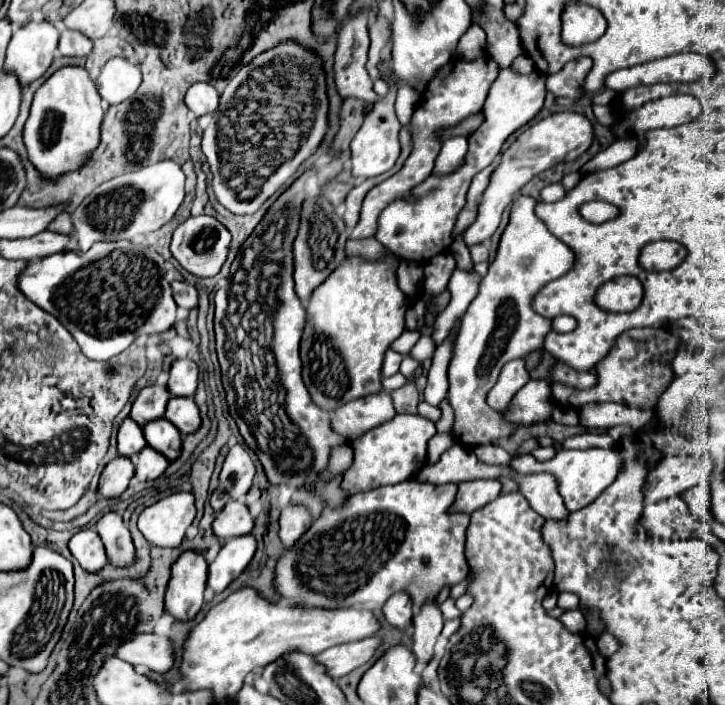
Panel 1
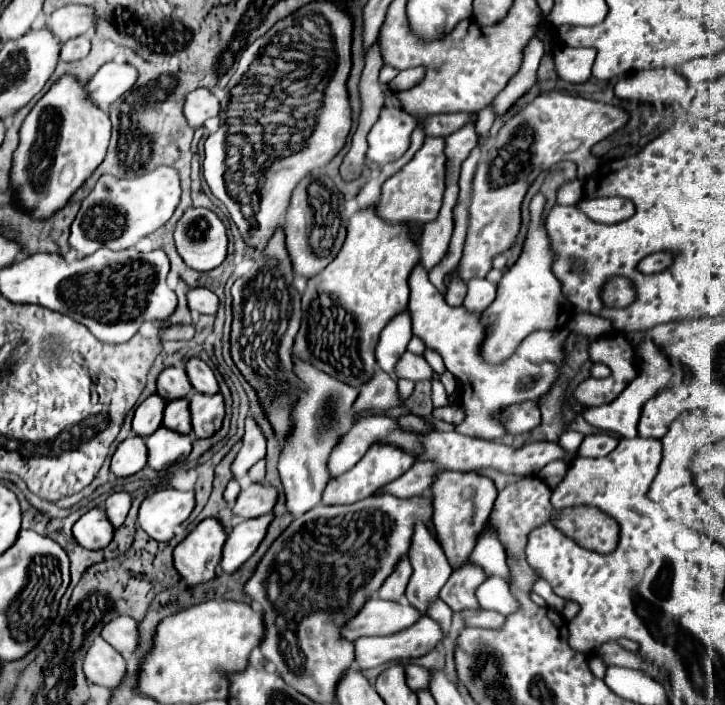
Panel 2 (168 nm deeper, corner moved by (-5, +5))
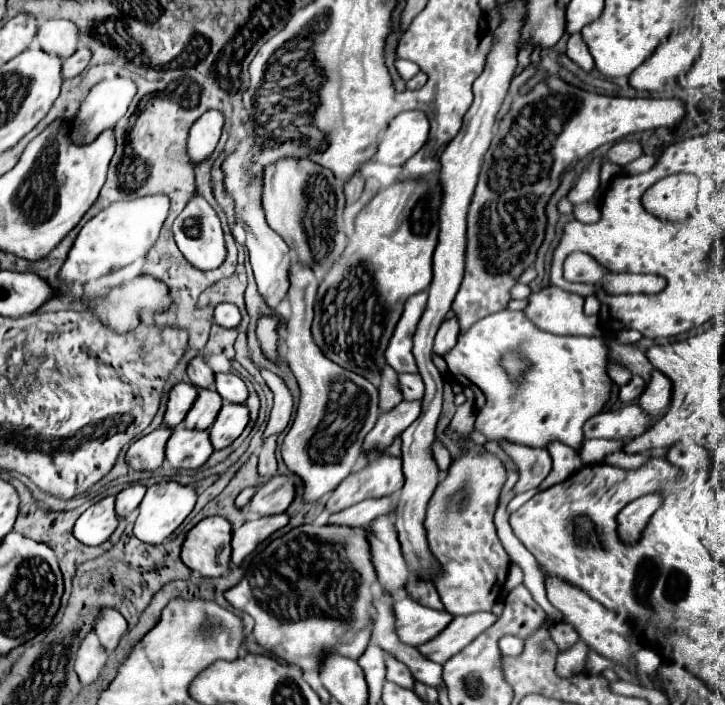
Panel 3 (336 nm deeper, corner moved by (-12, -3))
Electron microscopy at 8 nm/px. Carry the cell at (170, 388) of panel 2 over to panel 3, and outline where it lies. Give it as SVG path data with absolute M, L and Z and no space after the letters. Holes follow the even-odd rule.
M202 355L194 357L188 365L188 377L192 383L196 383L196 387L204 389L204 387L212 387L214 385L214 373L210 369L210 365L204 361Z

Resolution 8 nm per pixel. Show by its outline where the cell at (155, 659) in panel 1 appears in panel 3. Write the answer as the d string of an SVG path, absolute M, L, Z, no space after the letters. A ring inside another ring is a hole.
M100 607L98 609L96 621L94 621L94 631L100 637L100 643L108 651L112 651L118 645L118 641L126 629L128 629L126 619L116 609L112 609L112 607Z

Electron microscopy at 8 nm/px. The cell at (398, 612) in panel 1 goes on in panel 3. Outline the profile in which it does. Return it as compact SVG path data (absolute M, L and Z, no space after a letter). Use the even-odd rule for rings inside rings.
M392 513L380 515L370 523L366 541L380 585L388 587L388 591L392 593L400 591L410 579L410 571L406 569L406 563L402 559Z

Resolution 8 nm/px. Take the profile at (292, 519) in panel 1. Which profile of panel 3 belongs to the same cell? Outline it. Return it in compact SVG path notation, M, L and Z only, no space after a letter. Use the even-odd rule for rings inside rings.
M292 261L288 289L291 316L286 335L286 361L300 385L300 405L296 419L282 443L282 457L286 467L300 475L306 493L306 501L318 501L344 481L362 453L364 437L380 417L378 389L364 377L330 361L310 335L312 305L315 304L318 279L314 271L300 261Z

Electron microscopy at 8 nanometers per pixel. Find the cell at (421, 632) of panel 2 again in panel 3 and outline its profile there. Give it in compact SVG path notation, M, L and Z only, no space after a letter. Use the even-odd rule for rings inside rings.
M490 611L472 613L466 617L454 617L454 621L436 639L418 647L418 651L434 663L444 665L452 655L470 645L478 635L496 623L496 615Z

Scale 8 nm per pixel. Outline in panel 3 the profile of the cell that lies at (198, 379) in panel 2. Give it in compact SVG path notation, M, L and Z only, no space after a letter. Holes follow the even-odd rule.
M216 373L216 391L230 403L244 403L248 399L246 383L232 373Z

